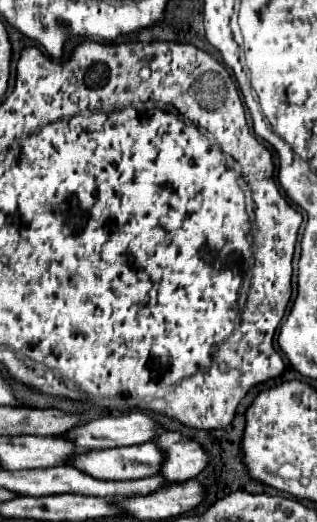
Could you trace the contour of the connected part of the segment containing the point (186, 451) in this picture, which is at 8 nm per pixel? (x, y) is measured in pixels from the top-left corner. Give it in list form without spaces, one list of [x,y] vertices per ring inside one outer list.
[[[164,431],[156,439],[156,443],[166,451],[166,461],[160,471],[160,475],[164,475],[166,479],[186,481],[190,477],[196,477],[212,459],[200,443],[184,437],[178,431]]]

